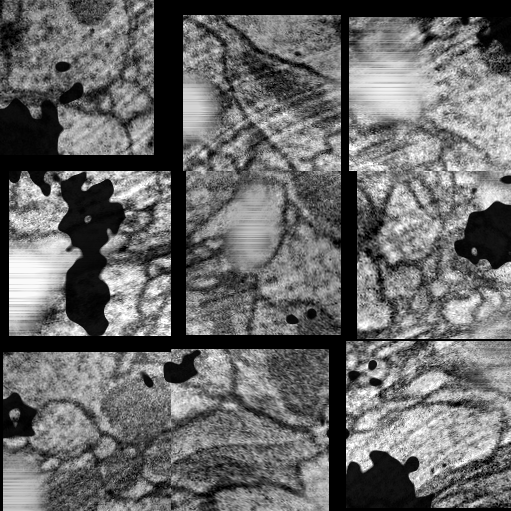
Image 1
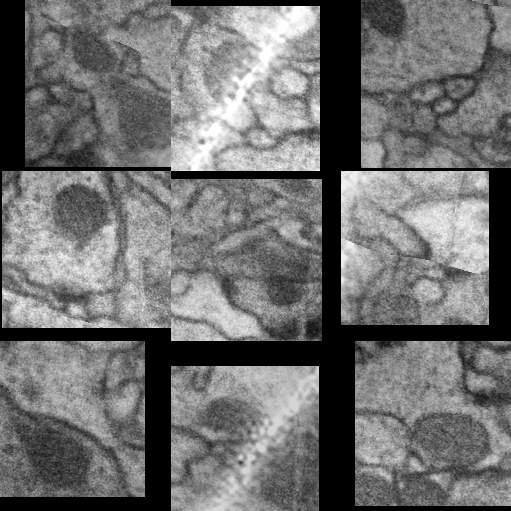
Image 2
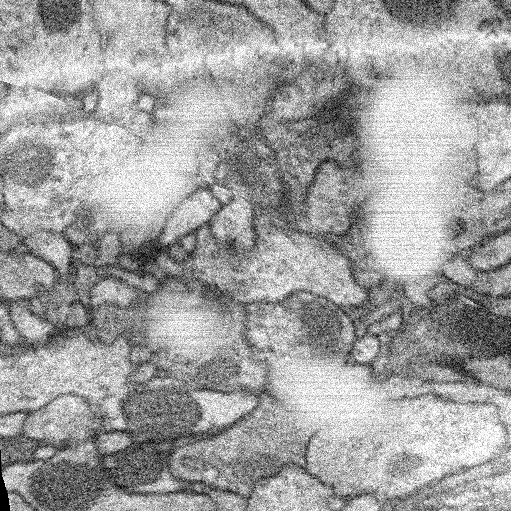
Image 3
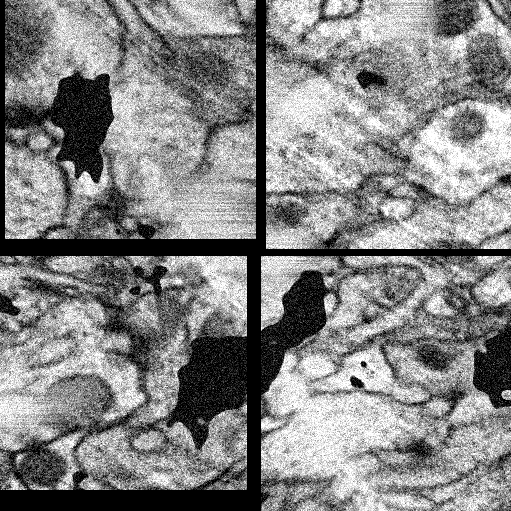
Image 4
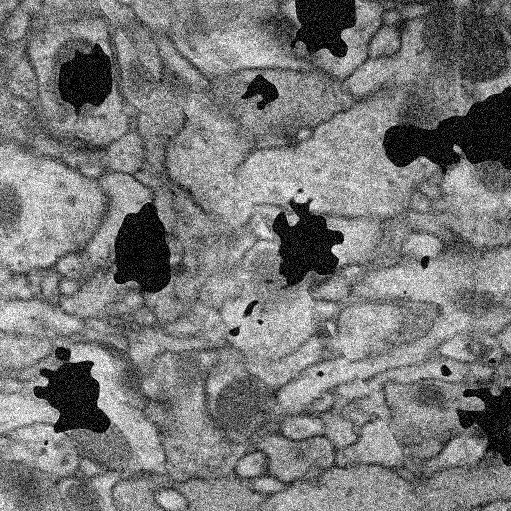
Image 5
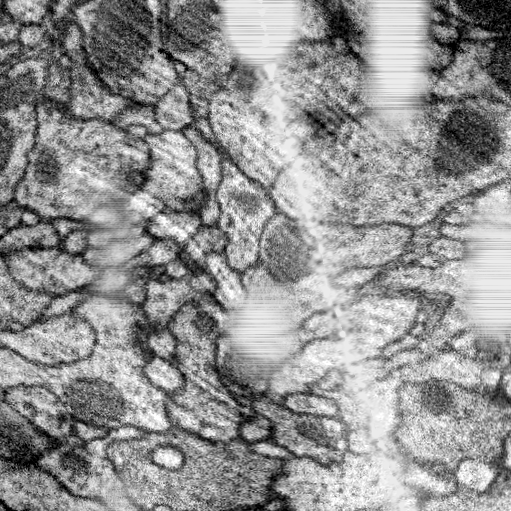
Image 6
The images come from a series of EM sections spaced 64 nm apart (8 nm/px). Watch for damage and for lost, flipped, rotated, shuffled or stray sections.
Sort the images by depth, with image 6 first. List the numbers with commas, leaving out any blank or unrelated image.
6, 5, 4, 2, 1, 3

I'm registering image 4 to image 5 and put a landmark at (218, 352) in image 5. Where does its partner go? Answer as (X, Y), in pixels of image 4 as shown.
(199, 286)

